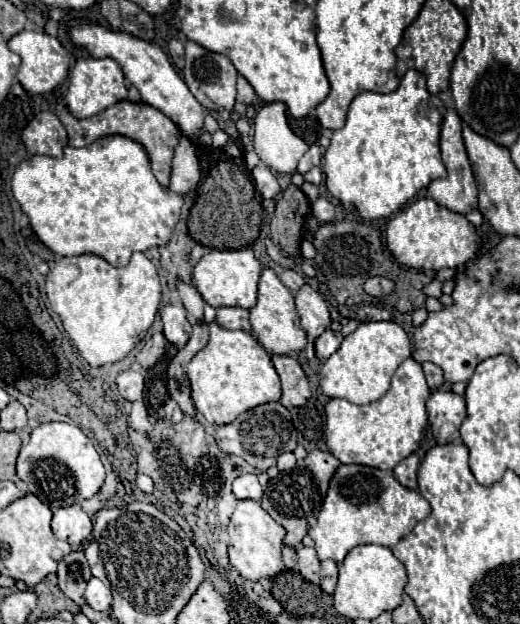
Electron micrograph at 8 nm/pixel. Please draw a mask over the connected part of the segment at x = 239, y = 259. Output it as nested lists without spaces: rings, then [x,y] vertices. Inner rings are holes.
[[[249,247],[237,251],[209,249],[209,253],[193,269],[193,283],[211,307],[231,305],[251,309],[257,303],[257,283],[261,277],[261,269],[261,263],[255,259]]]

